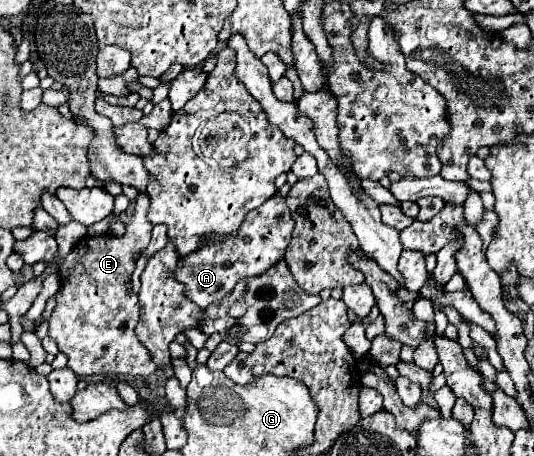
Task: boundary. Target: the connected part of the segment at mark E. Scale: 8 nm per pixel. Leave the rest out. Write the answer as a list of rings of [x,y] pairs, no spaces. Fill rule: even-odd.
[[[140,193],[123,237],[83,237],[67,259],[59,263],[61,289],[55,295],[57,305],[49,319],[49,337],[59,345],[59,351],[69,357],[67,367],[71,367],[77,375],[119,373],[147,377],[157,371],[149,351],[135,335],[141,307],[137,293],[131,289],[135,255],[143,253],[153,228],[147,219],[149,207],[149,197]]]

